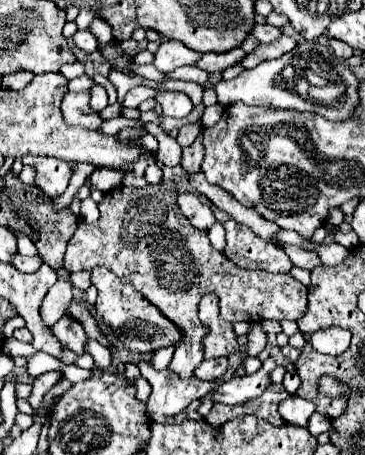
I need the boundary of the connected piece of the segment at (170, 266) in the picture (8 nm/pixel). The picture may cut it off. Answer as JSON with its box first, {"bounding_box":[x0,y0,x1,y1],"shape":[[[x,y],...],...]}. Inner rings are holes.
{"bounding_box":[65,181,307,379],"shape":[[[161,181],[157,185],[147,185],[143,189],[117,187],[117,191],[105,193],[99,207],[99,219],[95,223],[81,221],[75,237],[67,243],[65,253],[65,269],[67,271],[85,271],[97,265],[105,265],[113,271],[121,281],[133,285],[147,301],[151,301],[173,325],[181,331],[181,343],[175,347],[175,355],[169,363],[169,369],[175,371],[181,379],[191,379],[193,369],[203,361],[203,325],[197,317],[197,303],[203,295],[215,293],[219,297],[221,311],[225,311],[225,319],[235,321],[263,321],[263,319],[289,319],[297,321],[305,313],[307,307],[307,287],[295,281],[291,275],[275,275],[267,271],[249,271],[235,267],[225,255],[215,251],[209,243],[205,231],[195,229],[187,217],[181,215],[177,207],[177,185],[173,181]]]}

